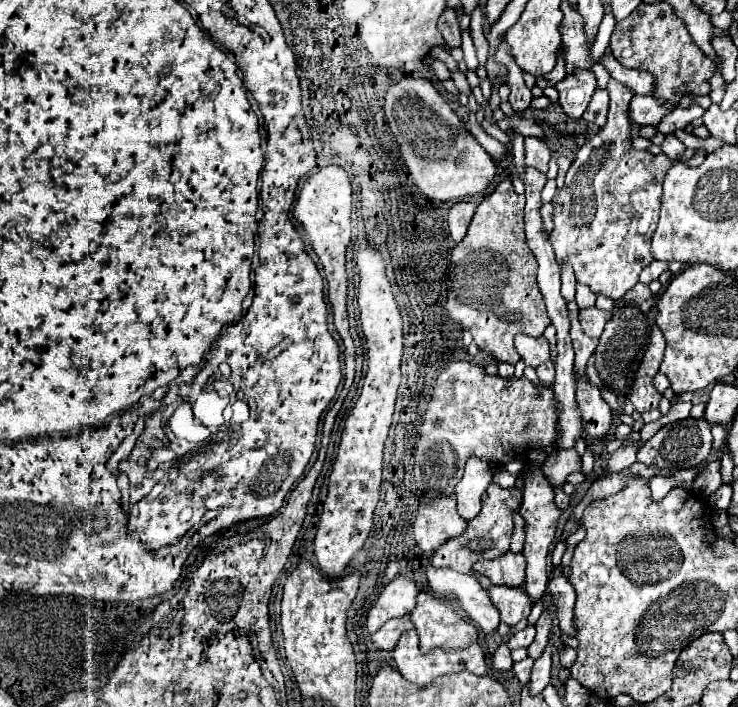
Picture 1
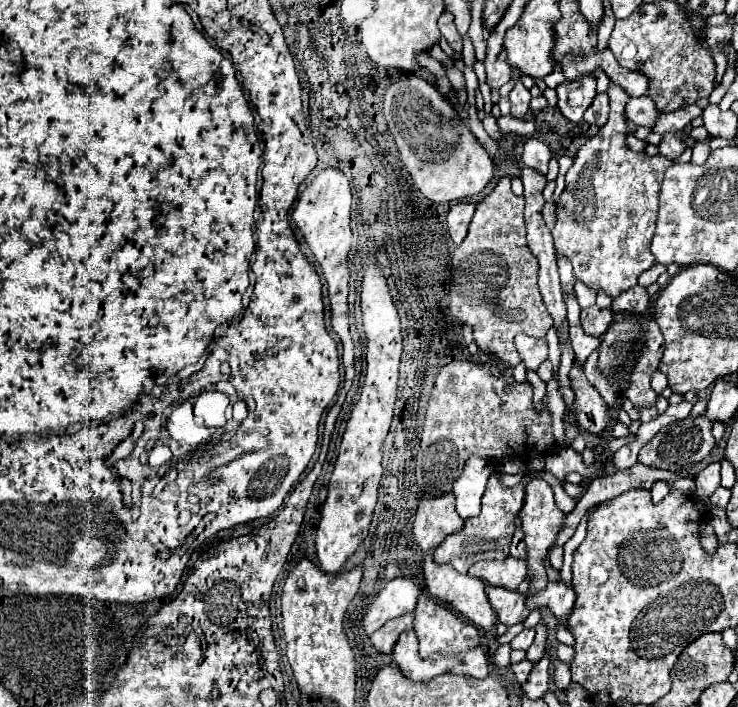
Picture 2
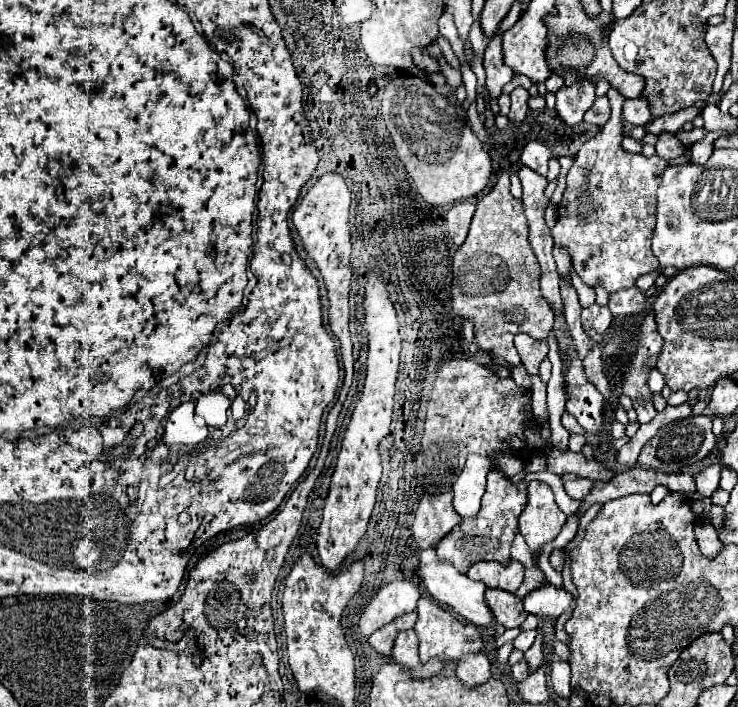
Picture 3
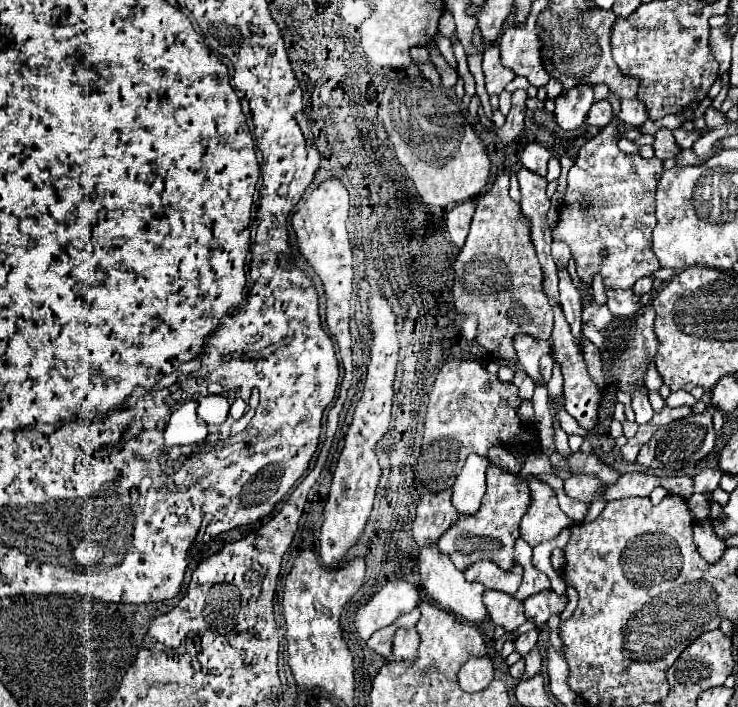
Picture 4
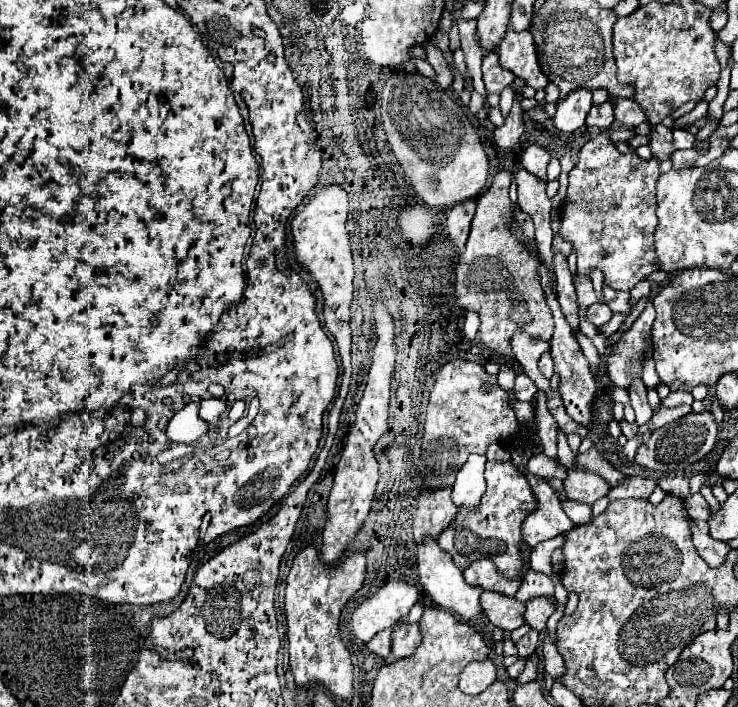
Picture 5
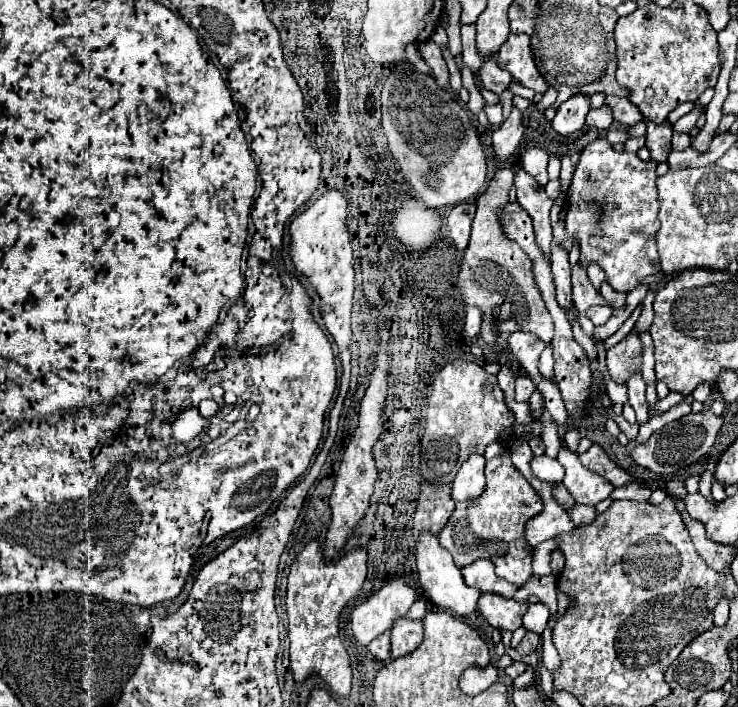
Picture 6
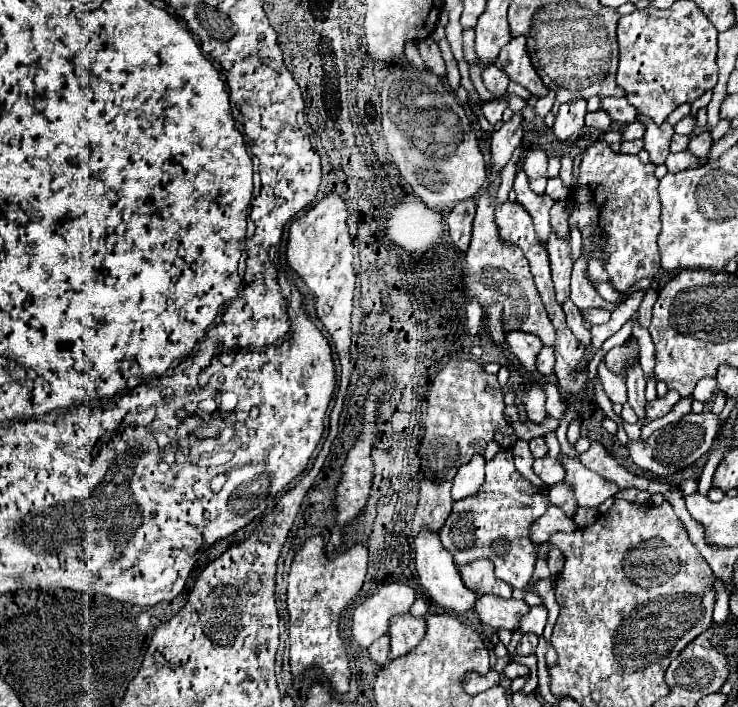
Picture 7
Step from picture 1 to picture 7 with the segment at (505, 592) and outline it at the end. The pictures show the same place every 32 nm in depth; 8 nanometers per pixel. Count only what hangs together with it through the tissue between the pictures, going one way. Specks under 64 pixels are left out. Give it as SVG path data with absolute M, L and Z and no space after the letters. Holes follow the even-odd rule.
M484 594L478 598L478 602L474 604L474 610L478 614L478 618L496 628L506 628L506 630L514 630L514 626L518 626L520 618L526 614L526 610L530 610L530 606L524 600L504 600L492 594Z

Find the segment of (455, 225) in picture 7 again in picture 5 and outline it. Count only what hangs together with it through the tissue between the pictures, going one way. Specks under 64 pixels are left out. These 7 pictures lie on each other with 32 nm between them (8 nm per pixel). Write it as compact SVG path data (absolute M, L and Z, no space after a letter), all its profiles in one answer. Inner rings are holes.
M466 200L466 202L456 204L448 212L448 232L450 232L450 238L454 240L454 244L460 248L466 246L466 240L470 234L470 222L474 218L474 210L476 210L476 202Z

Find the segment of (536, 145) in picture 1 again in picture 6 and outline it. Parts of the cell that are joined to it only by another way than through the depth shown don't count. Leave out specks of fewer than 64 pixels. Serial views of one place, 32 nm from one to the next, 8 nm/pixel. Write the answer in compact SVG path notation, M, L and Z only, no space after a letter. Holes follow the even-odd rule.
M530 148L524 152L522 168L536 180L536 188L544 188L548 182L546 166L548 166L548 154L542 148Z

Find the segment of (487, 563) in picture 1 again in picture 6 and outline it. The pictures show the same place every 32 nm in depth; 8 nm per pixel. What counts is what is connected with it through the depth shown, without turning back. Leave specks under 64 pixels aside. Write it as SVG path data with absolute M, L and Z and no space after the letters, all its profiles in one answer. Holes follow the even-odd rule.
M478 560L462 568L462 576L468 586L478 588L480 592L492 592L500 594L504 598L512 598L516 592L516 586L498 578L494 574L494 564L490 560Z

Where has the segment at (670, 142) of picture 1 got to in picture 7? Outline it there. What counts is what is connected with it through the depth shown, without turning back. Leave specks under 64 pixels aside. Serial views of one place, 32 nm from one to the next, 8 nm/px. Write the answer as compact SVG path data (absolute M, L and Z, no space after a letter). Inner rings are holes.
M639 115L637 121L646 124L646 134L644 134L644 150L650 154L650 162L660 166L664 164L666 156L668 156L668 148L670 148L670 140L672 140L672 134L674 134L674 128L672 124L664 122L662 126L654 124L652 120L644 115Z

